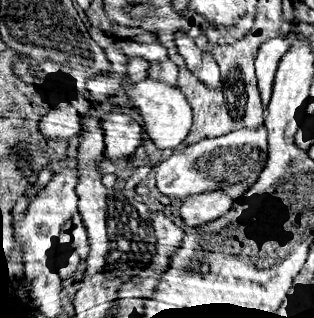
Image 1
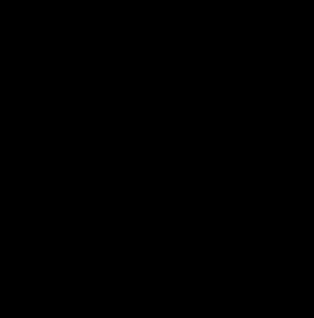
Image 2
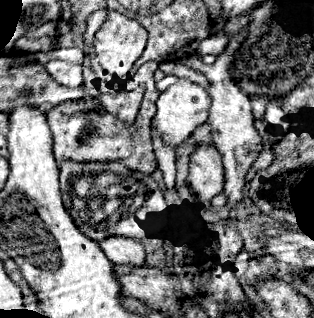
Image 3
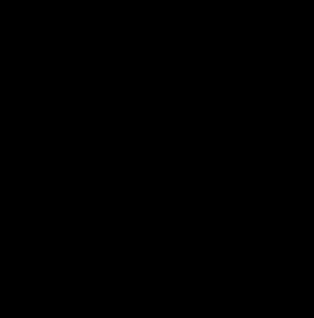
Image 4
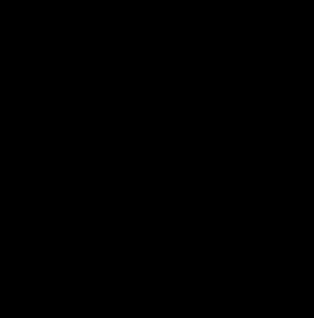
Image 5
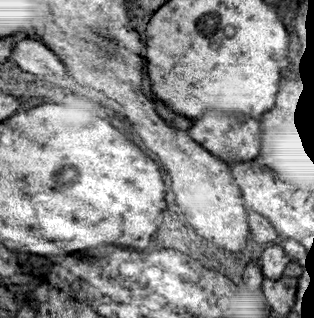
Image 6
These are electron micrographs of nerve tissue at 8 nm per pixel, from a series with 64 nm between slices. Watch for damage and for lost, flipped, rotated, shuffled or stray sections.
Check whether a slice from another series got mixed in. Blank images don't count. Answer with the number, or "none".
6

